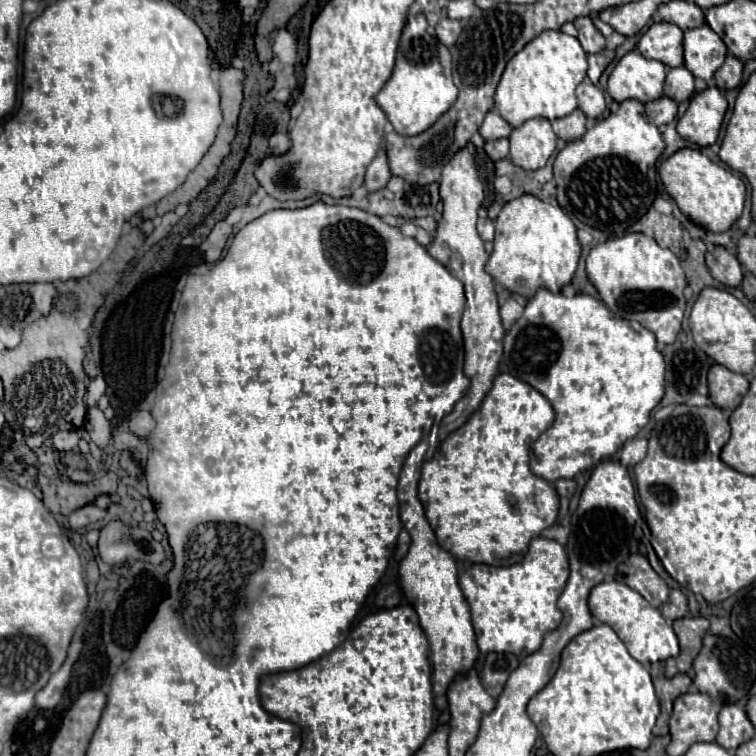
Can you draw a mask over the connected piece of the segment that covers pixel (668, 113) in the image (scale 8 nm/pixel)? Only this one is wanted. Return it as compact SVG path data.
M660 97L656 101L646 103L646 117L656 127L668 125L672 119L676 119L676 103L670 97Z

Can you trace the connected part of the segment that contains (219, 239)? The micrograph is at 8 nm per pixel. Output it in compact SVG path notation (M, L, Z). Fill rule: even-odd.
M218 221L218 223L214 225L212 233L208 235L208 241L210 241L210 249L206 251L206 261L208 261L208 263L214 263L214 261L220 259L222 249L224 249L224 245L226 245L230 233L232 233L232 227L230 227L226 221Z

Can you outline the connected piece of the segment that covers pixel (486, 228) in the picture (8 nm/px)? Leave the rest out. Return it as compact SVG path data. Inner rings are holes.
M486 217L478 219L478 235L482 237L482 241L492 241L494 239L494 223Z

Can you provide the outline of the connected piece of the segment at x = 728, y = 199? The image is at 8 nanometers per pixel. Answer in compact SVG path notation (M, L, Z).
M680 149L666 161L662 161L658 175L664 183L664 189L668 195L676 201L680 211L694 221L696 225L710 229L710 231L728 231L732 223L742 215L744 197L746 197L746 185L744 181L720 167L718 163L712 163L704 153L698 149Z

